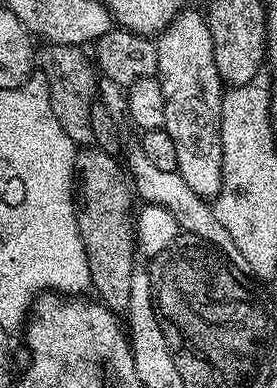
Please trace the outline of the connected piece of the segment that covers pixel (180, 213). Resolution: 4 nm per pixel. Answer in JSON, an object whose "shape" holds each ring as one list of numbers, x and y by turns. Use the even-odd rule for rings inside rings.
{"shape":[[133,143,133,146,129,149,127,147,125,155,126,153,125,167,130,177,132,188,136,196,138,193,141,197,140,200,144,204,166,207,167,211,171,212,171,215,174,215,182,232,189,233,193,237,201,238,209,245,215,246,237,270,243,274,249,273,250,264,240,254,239,247,235,244,235,239,232,239,227,229,223,227,223,223,220,223,212,206,206,201,206,198,197,195,195,191,192,191,191,187,187,186,181,173,177,171,156,170,152,166,152,162,148,160,147,155,143,153,143,149,139,143]]}

